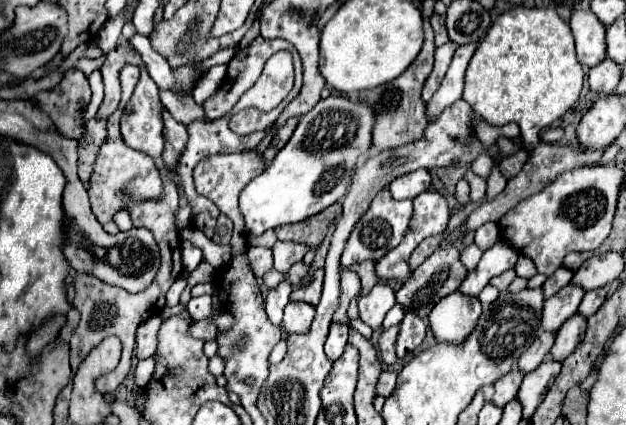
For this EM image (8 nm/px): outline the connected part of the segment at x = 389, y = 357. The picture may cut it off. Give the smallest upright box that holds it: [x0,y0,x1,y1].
[379,327,399,365]

